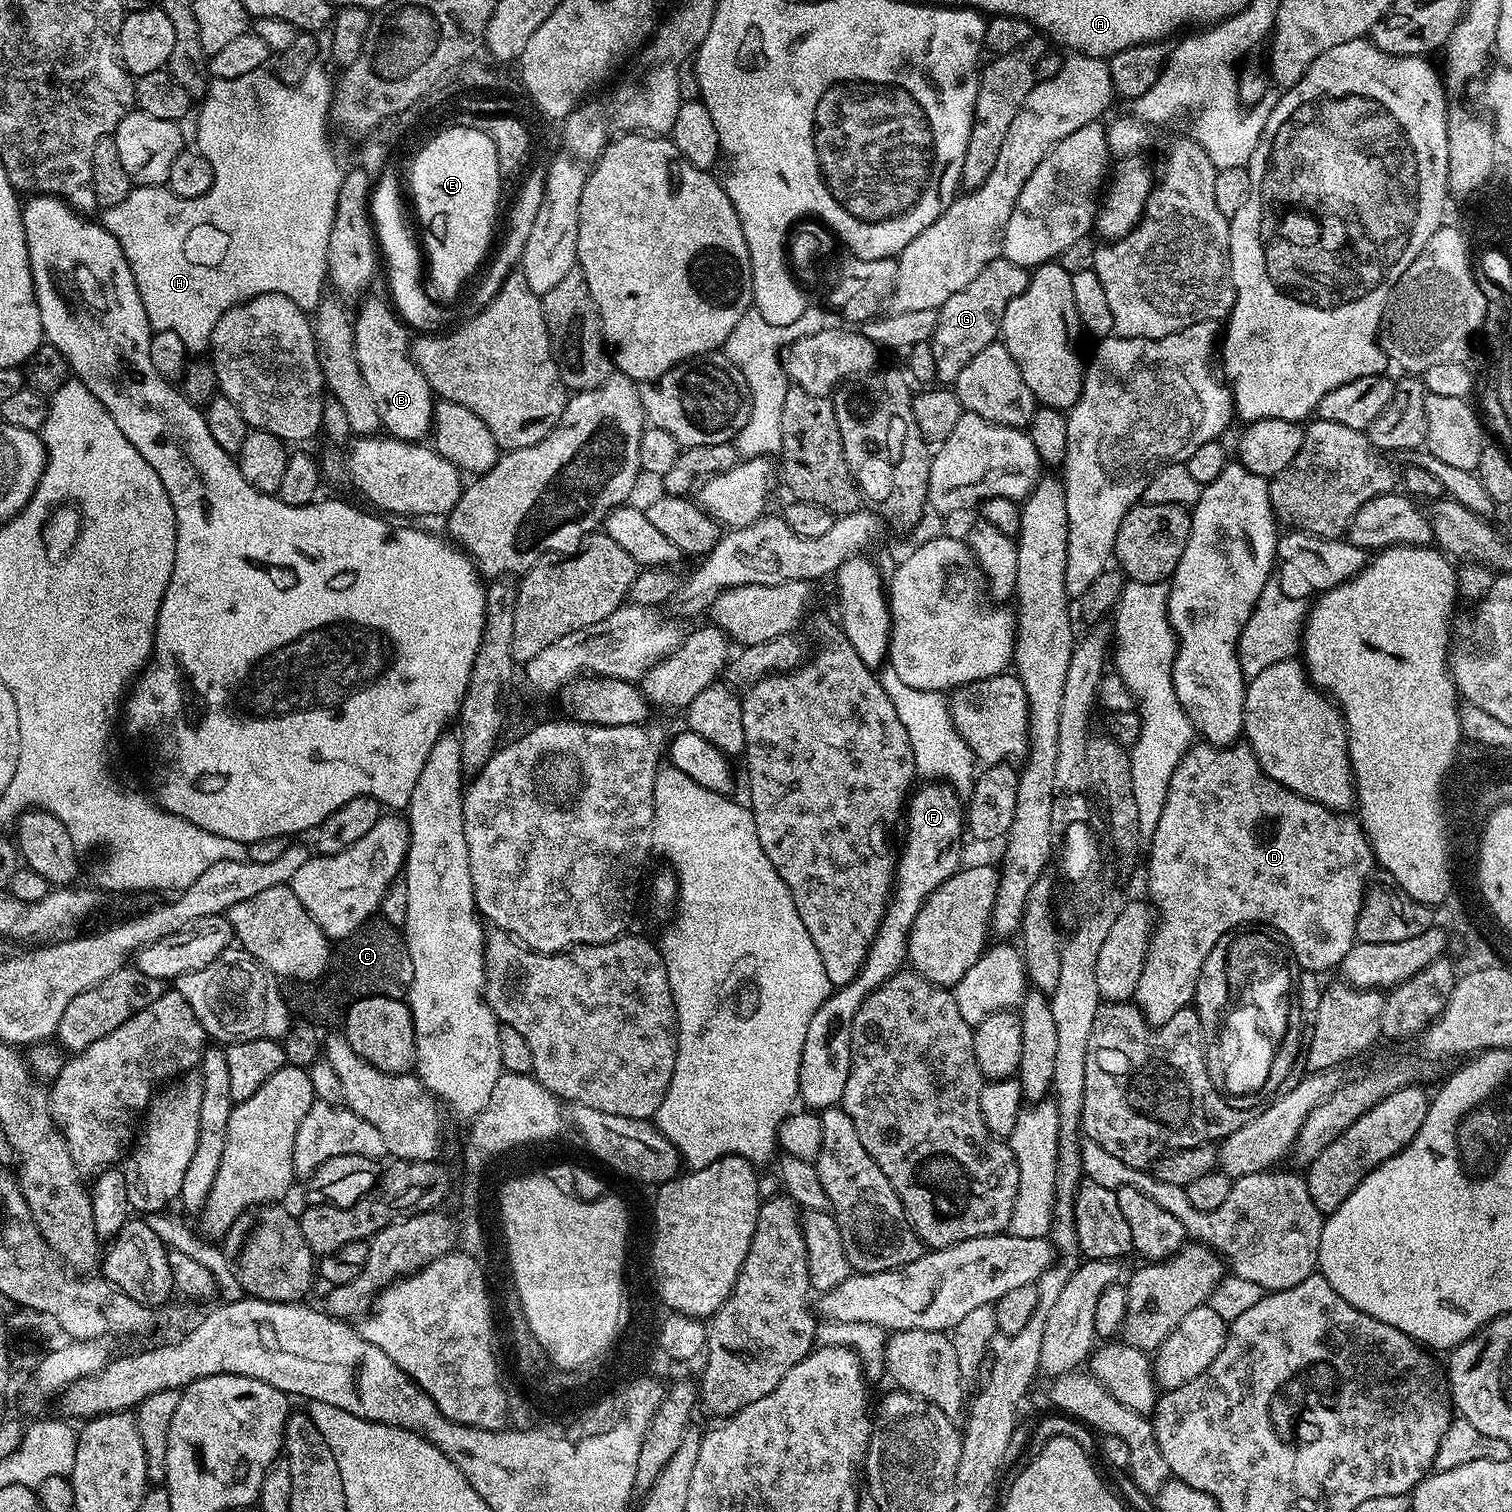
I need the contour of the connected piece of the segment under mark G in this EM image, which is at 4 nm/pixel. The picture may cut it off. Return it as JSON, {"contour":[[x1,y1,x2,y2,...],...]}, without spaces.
{"contour":[[1003,258,990,262,970,286,962,286,958,294,946,298,944,305,936,314,936,329,931,338,934,350,934,366,936,380,941,385,955,385,958,374,966,367,966,362,978,354,978,350,986,350,1000,334,1002,314,1006,314,1006,306,1022,294,1028,285,1029,269,1018,266,1014,262]]}

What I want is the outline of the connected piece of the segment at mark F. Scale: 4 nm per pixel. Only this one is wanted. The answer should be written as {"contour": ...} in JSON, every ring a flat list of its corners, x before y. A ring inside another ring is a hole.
{"contour":[[947,782,922,784,911,793,906,805,908,829,904,832,904,848,902,844,896,861,892,895,874,942,866,954,866,962,850,983,839,985,826,1002,814,1010,814,1018,810,1018,810,1026,806,1026,806,1042,802,1046,802,1062,798,1070,798,1090,799,1099,805,1100,809,1109,834,1108,843,1101,846,1078,850,1078,854,1014,858,1014,862,1002,878,985,905,967,910,926,914,926,918,910,922,910,929,894,938,890,946,878,962,867,960,843,966,837,966,824,962,819,961,797]]}

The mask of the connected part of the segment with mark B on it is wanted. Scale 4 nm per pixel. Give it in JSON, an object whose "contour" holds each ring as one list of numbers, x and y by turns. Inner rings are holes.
{"contour":[[371,296,359,305,360,313,354,316,356,357,362,378,366,378,370,398,374,398,374,406,378,406,383,431,393,440,423,441,432,430,433,390,412,360,409,329,387,299]]}

